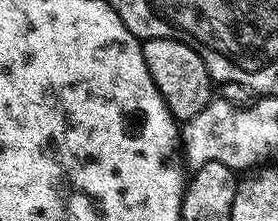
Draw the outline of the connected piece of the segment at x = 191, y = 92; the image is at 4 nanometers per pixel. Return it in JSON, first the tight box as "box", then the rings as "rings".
{"box":[142,37,213,123],"rings":[[[168,37],[146,38],[142,46],[145,67],[149,67],[149,75],[175,120],[182,123],[193,119],[193,115],[201,115],[201,111],[205,111],[213,99],[213,82],[201,55],[197,55],[197,51],[183,41]]]}

